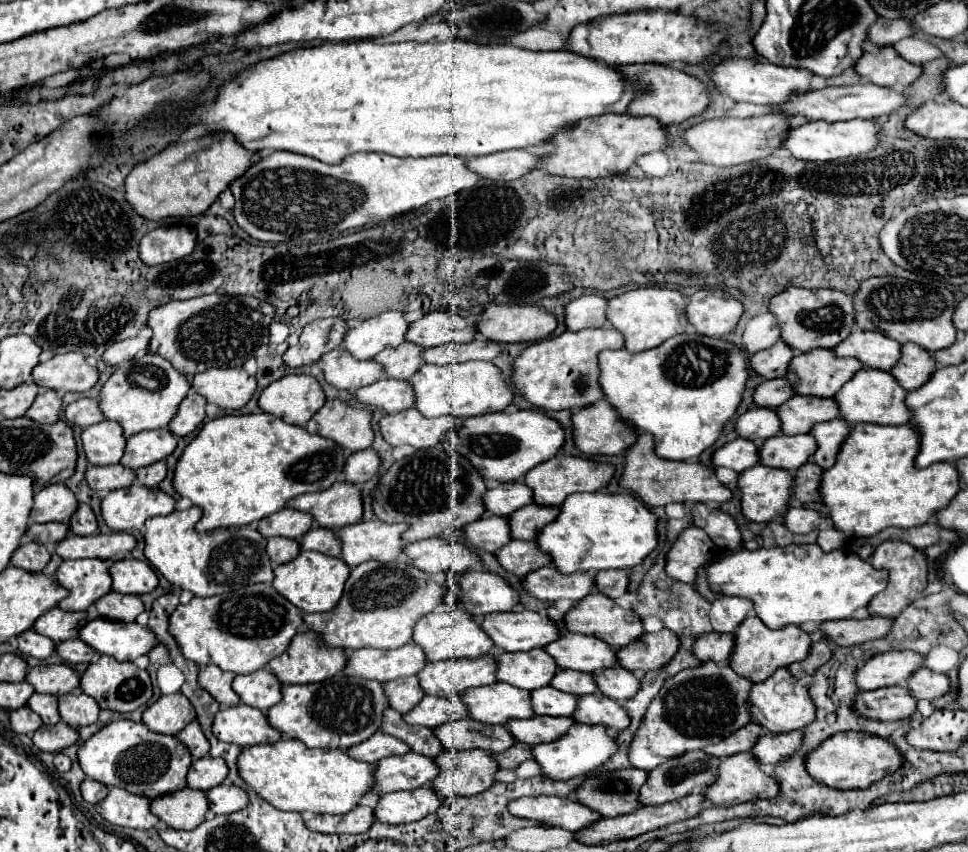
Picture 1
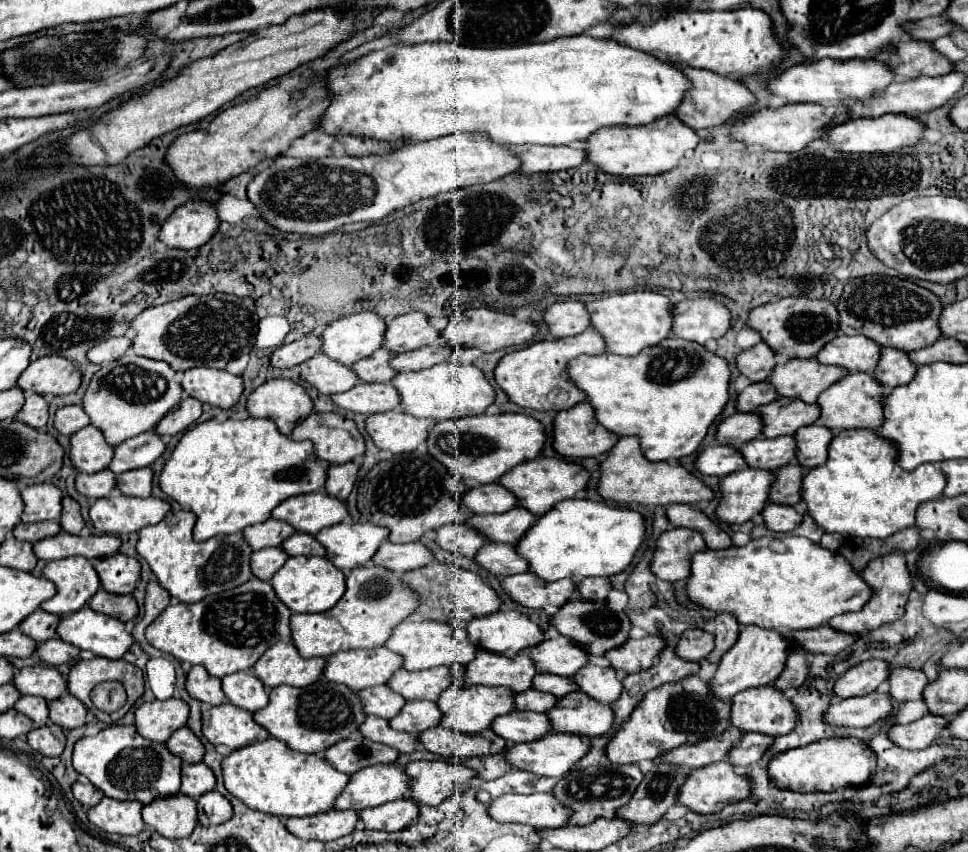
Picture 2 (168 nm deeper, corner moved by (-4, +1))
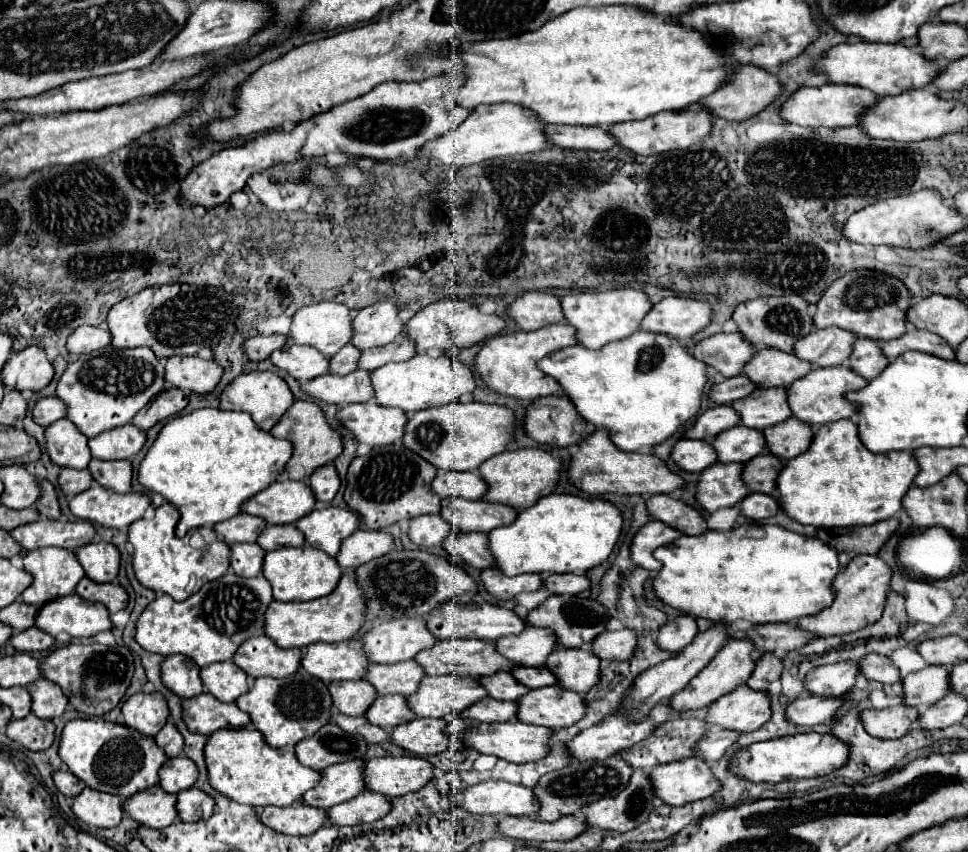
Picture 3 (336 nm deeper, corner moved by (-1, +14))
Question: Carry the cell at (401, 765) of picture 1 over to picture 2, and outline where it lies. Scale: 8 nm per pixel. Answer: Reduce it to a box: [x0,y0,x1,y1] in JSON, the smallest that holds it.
[335,764,409,810]

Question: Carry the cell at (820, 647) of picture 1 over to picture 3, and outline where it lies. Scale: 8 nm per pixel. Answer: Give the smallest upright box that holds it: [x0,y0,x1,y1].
[746,653,784,689]

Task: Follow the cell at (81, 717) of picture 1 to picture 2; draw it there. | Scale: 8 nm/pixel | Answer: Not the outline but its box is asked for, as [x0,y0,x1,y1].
[49,694,87,730]

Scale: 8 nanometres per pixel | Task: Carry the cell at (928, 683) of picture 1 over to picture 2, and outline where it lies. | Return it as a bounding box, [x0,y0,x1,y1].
[887,666,929,702]

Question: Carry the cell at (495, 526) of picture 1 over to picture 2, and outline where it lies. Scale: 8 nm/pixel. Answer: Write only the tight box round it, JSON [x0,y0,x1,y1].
[435,524,487,558]

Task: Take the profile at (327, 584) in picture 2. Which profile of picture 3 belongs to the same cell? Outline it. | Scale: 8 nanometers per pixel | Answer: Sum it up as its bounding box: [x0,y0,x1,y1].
[264,547,342,601]

